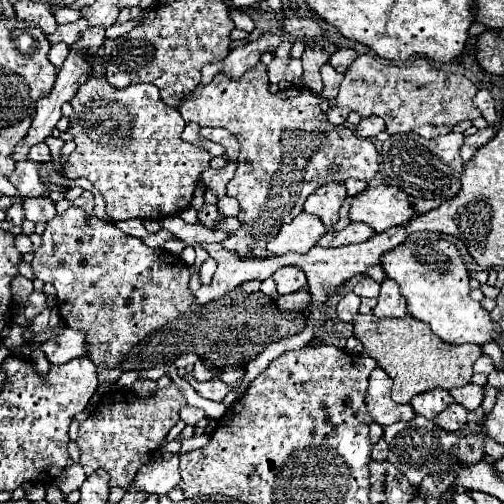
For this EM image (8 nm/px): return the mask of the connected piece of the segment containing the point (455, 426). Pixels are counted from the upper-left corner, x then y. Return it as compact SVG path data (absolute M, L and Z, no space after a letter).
M459 404L447 406L437 418L433 418L435 426L447 430L447 432L457 432L467 424L467 410Z

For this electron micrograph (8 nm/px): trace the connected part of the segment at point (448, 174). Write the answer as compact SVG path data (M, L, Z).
M395 134L381 146L381 168L387 178L393 180L411 198L449 200L461 190L463 160L459 148L463 146L463 134L445 134L433 140L425 140L415 134Z

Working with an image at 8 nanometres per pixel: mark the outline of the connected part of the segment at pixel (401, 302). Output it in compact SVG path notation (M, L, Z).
M385 278L381 284L381 294L377 298L375 306L375 316L407 316L407 300L401 296L399 284L391 278Z

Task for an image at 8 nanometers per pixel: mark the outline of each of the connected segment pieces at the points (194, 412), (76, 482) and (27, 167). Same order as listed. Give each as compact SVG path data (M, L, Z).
M189 404L181 408L181 420L183 420L185 424L189 424L189 426L195 426L203 416L205 416L205 412L203 412L201 408L193 408L193 406L189 406Z
M75 462L73 466L65 468L65 472L55 479L55 483L61 490L64 498L71 492L81 488L82 483L87 477L86 474L84 474L83 466L81 466L79 462Z
M31 160L15 164L15 170L9 174L9 182L17 188L23 198L37 198L47 192L47 186L39 178L39 166Z

